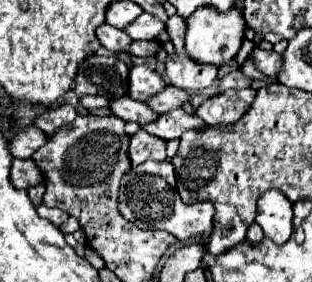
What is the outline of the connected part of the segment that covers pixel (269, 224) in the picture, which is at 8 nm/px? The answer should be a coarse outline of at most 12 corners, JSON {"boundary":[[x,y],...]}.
{"boundary":[[278,189],[258,199],[256,223],[282,245],[292,235],[292,203]]}

